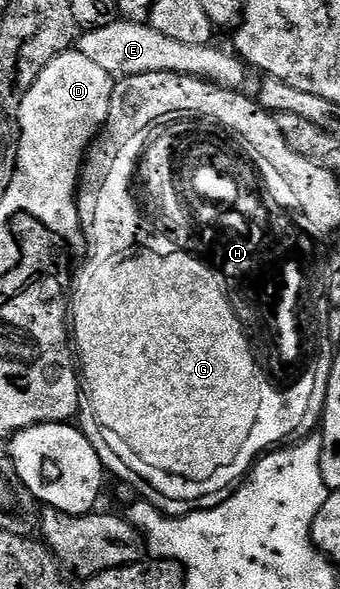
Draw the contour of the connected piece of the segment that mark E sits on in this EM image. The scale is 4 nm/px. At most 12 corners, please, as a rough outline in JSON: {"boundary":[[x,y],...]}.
{"boundary":[[124,18],[75,51],[114,78],[174,72],[240,89],[249,65]]}

